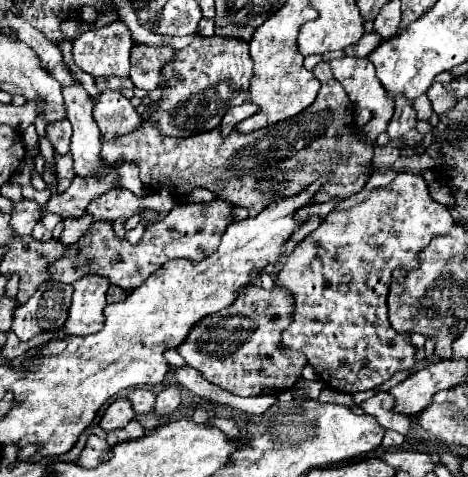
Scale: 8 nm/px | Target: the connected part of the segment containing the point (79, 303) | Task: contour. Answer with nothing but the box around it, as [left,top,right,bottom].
[65,275,111,335]

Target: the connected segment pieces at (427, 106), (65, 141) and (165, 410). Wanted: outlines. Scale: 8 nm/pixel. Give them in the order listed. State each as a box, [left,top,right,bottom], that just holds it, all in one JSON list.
[[415,95,431,119],[45,119,71,155],[155,385,181,423]]

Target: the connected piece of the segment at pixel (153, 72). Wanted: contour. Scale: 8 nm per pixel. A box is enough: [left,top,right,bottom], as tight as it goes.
[131,41,175,89]

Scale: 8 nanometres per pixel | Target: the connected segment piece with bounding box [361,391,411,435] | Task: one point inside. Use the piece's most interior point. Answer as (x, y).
(381, 404)

